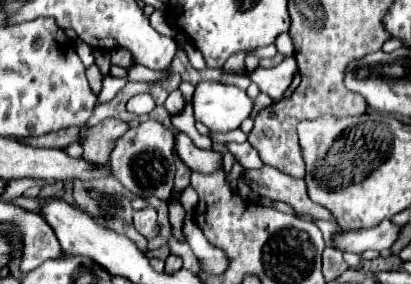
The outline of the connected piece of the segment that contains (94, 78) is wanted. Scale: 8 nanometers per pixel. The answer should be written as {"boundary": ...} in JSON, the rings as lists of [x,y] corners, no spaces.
{"boundary":[[[95,64],[91,68],[87,68],[87,80],[89,80],[89,86],[93,92],[101,90],[101,78],[103,78],[103,74],[99,72],[99,68]]]}

